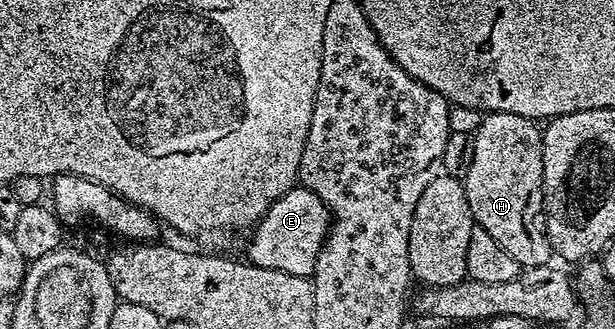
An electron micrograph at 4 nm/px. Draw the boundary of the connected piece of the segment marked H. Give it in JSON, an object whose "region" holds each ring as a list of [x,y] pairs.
{"region":[[[508,112],[486,113],[480,119],[477,130],[473,134],[473,162],[469,162],[469,170],[467,175],[463,177],[462,182],[465,198],[469,202],[472,221],[478,227],[483,228],[485,234],[489,234],[489,238],[493,238],[493,242],[497,242],[497,246],[501,246],[501,250],[505,250],[505,254],[509,254],[509,258],[513,258],[513,262],[519,264],[520,269],[545,268],[552,263],[551,243],[547,237],[547,230],[543,226],[543,134],[540,125],[536,121],[525,118],[521,114],[509,114]]]}

